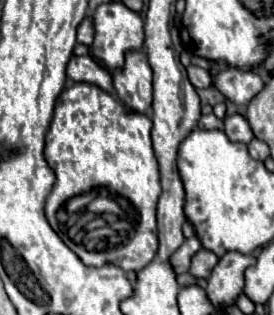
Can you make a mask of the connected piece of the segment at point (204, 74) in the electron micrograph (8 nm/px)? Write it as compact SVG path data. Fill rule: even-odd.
M189 66L187 68L187 74L189 74L189 80L195 88L209 88L211 86L211 74L199 66Z

